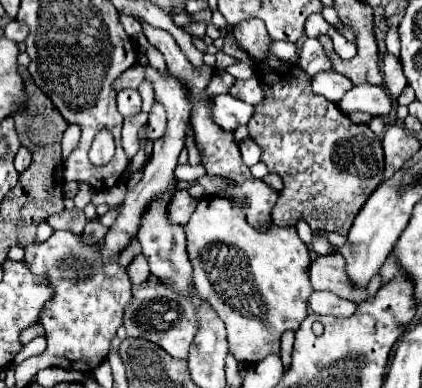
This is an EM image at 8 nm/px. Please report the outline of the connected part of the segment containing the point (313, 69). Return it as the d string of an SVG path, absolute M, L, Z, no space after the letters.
M306 39L304 41L298 65L302 69L306 69L306 73L310 73L310 75L316 75L320 71L332 71L332 61L326 55L326 51L318 39Z

